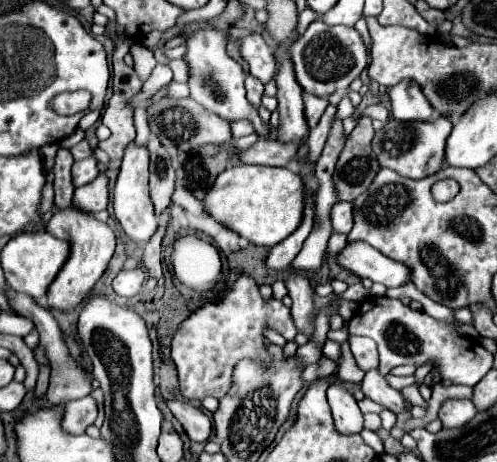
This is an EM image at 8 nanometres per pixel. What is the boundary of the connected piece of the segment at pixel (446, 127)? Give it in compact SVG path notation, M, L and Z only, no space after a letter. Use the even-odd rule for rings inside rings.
M437 115L431 123L403 123L397 119L389 119L389 123L383 125L383 129L377 131L373 137L373 153L381 167L393 169L401 177L423 179L437 173L443 165L445 141L451 133L451 127L451 121L443 119L443 115Z

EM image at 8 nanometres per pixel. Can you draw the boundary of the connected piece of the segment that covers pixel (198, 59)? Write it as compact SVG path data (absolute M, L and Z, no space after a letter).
M205 27L205 29L197 29L195 33L191 33L185 41L185 55L183 59L189 65L189 89L191 89L191 99L195 99L199 105L203 105L207 111L213 111L217 115L223 115L223 119L251 119L253 127L257 129L257 135L267 137L269 135L269 125L265 125L259 115L257 109L251 107L245 99L245 77L247 73L243 71L243 67L229 57L227 53L227 35L223 31L217 31L213 27Z

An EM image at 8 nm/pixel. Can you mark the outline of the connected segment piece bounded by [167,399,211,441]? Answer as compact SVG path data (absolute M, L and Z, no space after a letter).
M181 399L167 401L167 407L183 425L191 441L207 441L211 437L211 421L199 407L193 407L189 401L181 401Z

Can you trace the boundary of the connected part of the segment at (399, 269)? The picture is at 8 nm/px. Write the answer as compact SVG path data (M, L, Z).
M347 243L335 259L361 279L371 279L373 283L381 283L385 287L411 283L411 269L405 263L387 259L381 251L375 251L367 243Z

